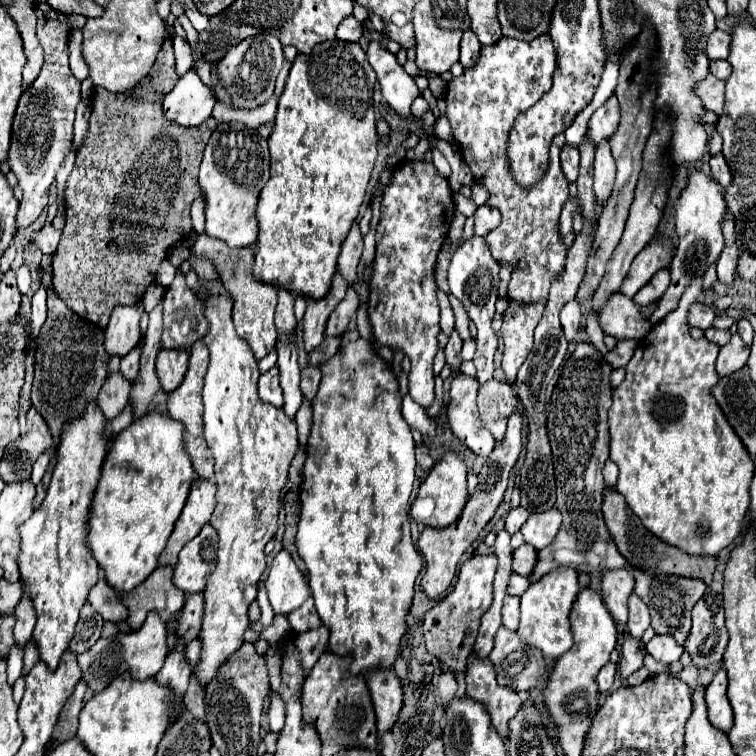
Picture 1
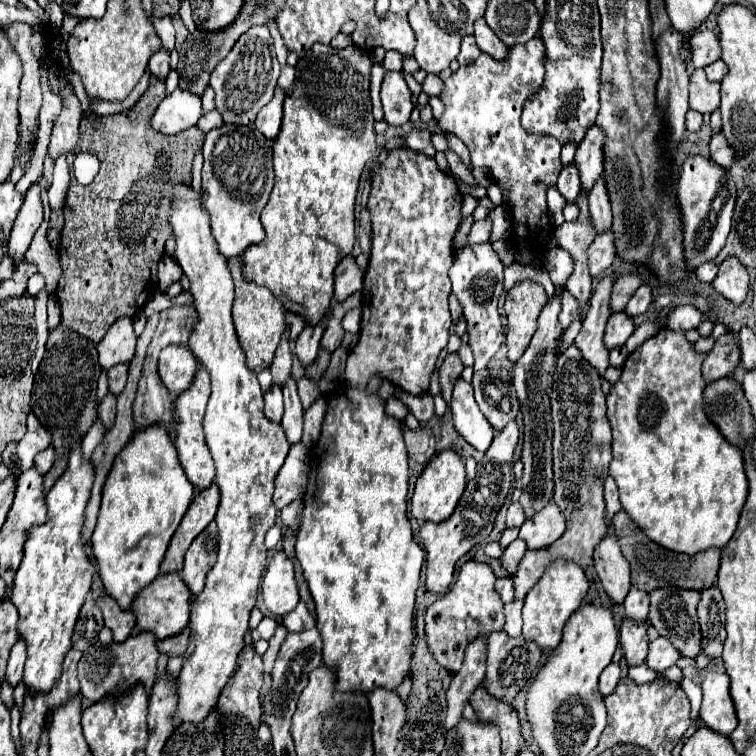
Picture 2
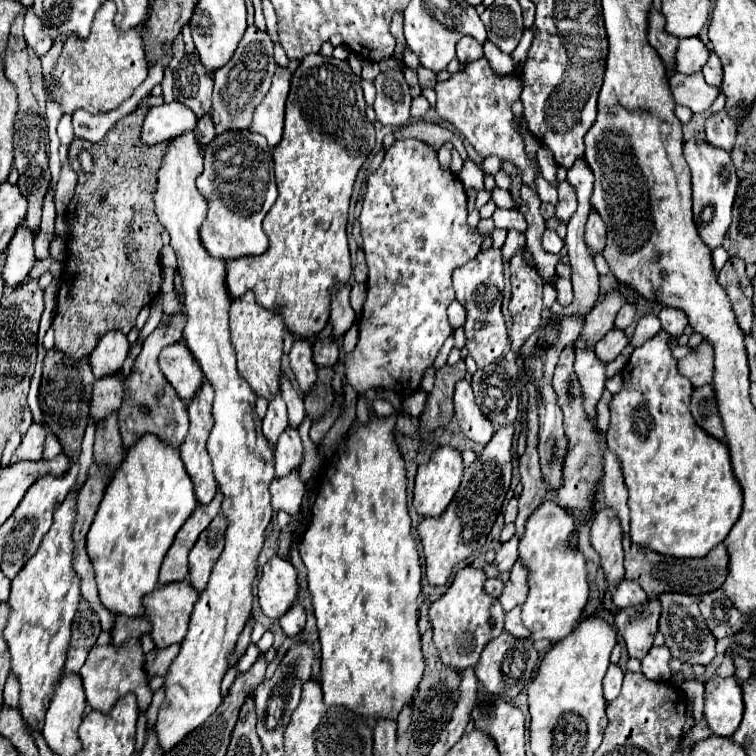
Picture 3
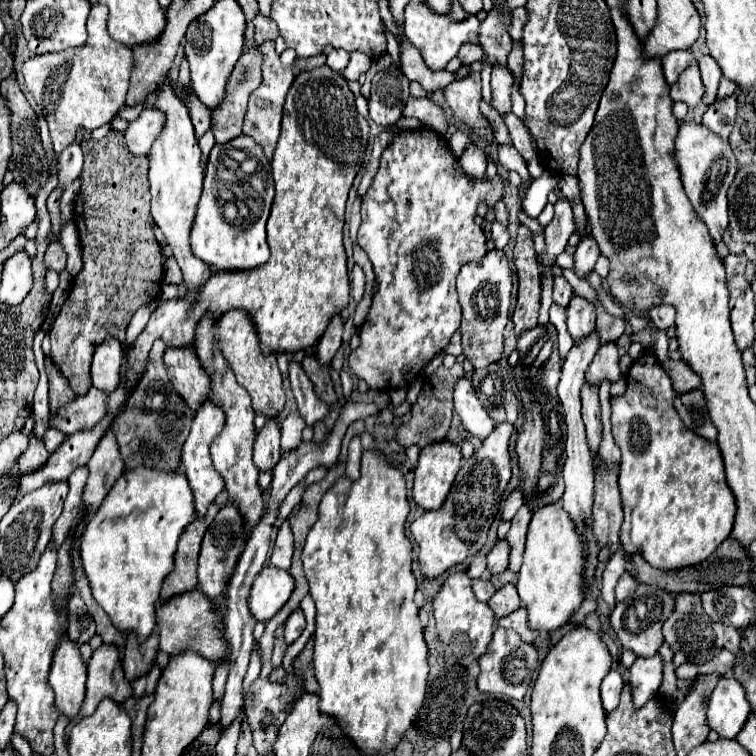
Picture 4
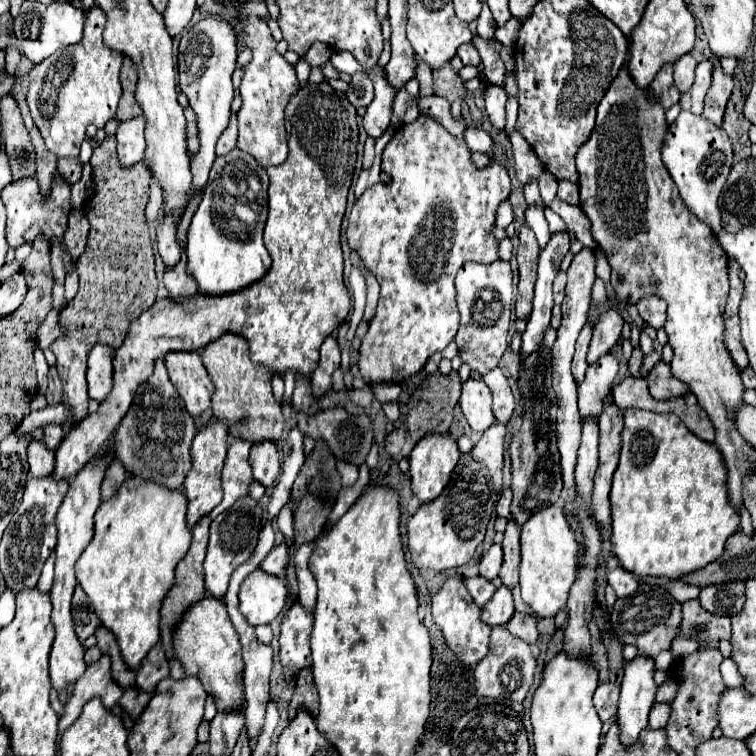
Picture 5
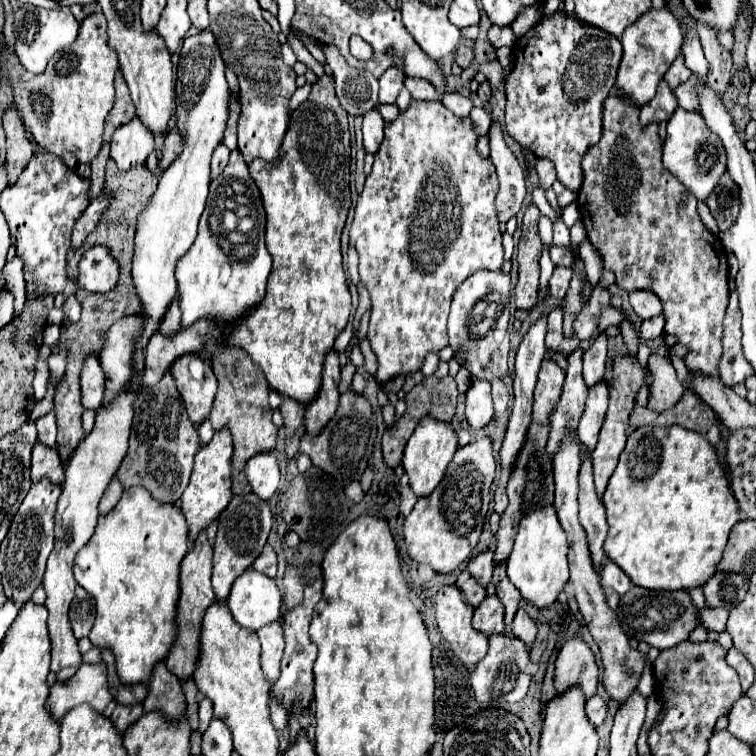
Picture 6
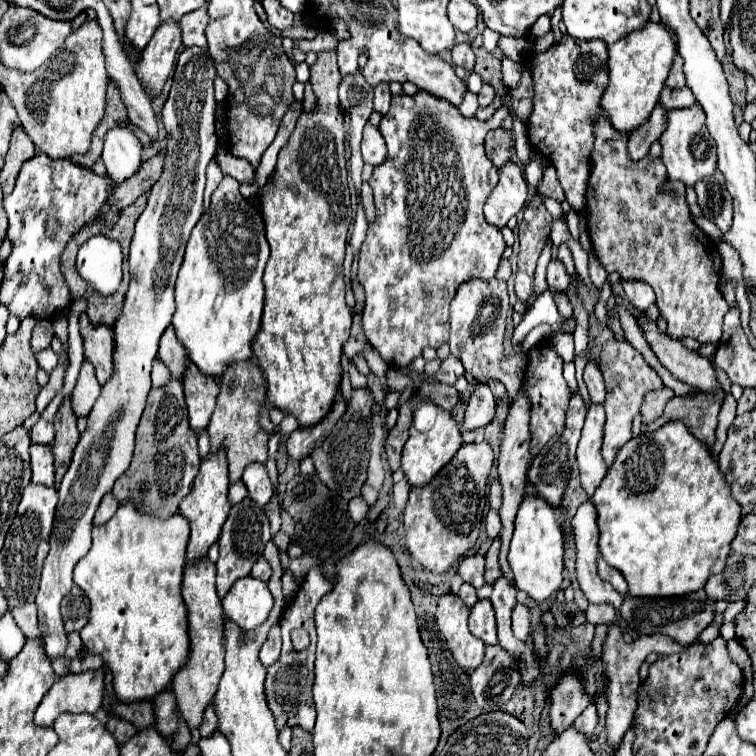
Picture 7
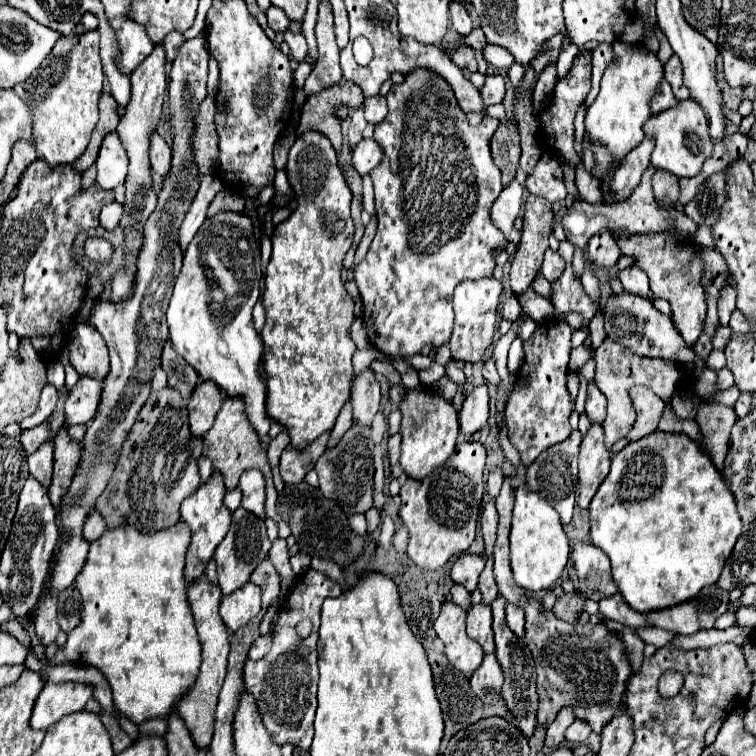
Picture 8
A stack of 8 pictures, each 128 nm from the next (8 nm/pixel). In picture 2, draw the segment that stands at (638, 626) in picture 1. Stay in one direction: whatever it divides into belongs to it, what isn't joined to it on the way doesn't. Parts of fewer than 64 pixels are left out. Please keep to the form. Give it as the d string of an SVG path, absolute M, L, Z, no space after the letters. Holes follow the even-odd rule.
M632 588L624 600L624 612L626 612L626 618L634 620L636 624L642 624L646 618L648 618L648 594L638 590L638 588Z

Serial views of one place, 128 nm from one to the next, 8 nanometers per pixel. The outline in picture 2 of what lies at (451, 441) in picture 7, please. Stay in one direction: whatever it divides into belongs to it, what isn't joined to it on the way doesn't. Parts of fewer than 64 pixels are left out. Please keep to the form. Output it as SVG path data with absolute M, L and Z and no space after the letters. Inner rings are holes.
M444 450L436 454L420 474L414 488L414 496L410 500L410 513L416 520L424 520L424 522L448 520L456 510L464 488L466 488L466 472L462 458L452 450Z

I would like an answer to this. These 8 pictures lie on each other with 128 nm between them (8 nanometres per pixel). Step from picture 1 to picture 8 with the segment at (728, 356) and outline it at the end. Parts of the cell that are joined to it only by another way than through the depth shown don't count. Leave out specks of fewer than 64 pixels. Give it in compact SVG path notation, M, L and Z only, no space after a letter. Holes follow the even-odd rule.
M634 386L630 390L630 398L636 408L636 422L634 422L628 438L638 440L638 438L644 438L656 430L666 402L644 386Z

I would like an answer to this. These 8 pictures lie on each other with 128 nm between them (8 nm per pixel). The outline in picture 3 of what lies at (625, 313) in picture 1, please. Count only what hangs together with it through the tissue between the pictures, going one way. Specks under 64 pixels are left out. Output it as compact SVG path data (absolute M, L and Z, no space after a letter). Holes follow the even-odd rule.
M614 328L614 330L608 332L608 336L604 336L604 338L600 338L600 340L596 342L596 354L600 356L600 360L612 362L612 360L622 352L622 348L624 348L626 344L628 344L628 338L626 338L624 330Z

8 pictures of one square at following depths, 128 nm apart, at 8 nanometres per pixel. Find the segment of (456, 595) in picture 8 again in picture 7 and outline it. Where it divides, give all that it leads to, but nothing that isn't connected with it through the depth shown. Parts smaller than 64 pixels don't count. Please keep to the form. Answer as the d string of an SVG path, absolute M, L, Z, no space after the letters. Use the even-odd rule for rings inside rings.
M462 584L462 588L460 588L460 598L464 600L464 604L468 606L468 608L472 608L476 602L478 602L478 598L476 598L476 588L472 588L470 584Z

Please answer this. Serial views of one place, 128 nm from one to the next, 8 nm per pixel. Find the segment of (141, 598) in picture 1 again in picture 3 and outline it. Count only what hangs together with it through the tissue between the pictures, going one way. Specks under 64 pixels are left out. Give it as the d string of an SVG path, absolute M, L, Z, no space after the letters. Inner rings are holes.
M170 582L144 596L144 614L150 618L150 636L158 648L182 642L198 592L186 582Z

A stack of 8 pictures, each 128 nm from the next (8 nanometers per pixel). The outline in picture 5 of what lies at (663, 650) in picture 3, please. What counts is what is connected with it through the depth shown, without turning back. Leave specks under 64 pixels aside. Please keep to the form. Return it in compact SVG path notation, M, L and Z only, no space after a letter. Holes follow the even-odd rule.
M636 656L626 662L618 704L620 738L626 746L636 742L636 736L648 724L648 712L658 688L654 682L654 670L654 660L648 656Z

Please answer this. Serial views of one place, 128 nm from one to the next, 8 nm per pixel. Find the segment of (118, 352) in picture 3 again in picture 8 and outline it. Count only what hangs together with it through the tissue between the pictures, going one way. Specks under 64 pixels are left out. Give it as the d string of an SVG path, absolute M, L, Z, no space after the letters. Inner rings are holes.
M80 376L76 386L66 396L64 416L68 424L70 426L86 424L88 420L92 420L98 398L100 398L100 382L92 380L90 376Z

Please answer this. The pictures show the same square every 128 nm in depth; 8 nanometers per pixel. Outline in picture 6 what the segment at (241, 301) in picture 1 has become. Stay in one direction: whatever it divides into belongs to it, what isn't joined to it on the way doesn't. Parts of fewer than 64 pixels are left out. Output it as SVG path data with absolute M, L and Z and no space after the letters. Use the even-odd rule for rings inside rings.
M222 346L212 356L212 370L218 378L218 392L214 398L214 406L210 412L210 422L214 430L228 428L232 432L234 440L234 456L232 466L236 472L244 470L244 464L248 458L252 458L258 452L274 450L276 438L278 438L278 426L272 422L272 408L268 404L268 392L270 386L266 382L264 372L252 362L246 350L236 346Z

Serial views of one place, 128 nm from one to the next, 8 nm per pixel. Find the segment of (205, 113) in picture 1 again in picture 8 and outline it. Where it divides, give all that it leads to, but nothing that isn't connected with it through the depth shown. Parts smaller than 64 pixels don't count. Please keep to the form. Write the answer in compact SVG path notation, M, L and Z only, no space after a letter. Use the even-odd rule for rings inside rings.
M116 132L106 134L96 160L96 168L98 168L96 182L100 184L100 188L114 190L116 186L124 184L128 176L128 164L130 160L128 160L126 148L122 146L120 136Z

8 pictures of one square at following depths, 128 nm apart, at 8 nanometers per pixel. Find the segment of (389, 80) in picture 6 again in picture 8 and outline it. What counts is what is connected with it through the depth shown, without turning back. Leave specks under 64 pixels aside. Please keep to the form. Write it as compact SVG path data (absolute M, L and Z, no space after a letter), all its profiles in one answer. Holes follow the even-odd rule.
M372 96L372 98L366 98L364 100L364 114L366 114L366 120L372 122L372 124L378 124L384 120L388 112L388 104L386 104L386 98L384 96Z

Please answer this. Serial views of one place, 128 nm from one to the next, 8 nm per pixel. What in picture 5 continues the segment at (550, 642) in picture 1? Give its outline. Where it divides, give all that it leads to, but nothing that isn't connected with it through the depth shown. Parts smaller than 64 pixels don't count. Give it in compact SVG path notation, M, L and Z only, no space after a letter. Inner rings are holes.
M548 506L522 526L522 562L520 588L522 600L534 610L538 618L554 618L568 604L568 592L576 578L576 550L578 542L560 506Z

